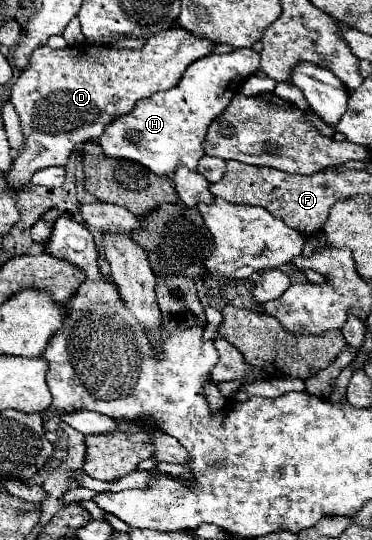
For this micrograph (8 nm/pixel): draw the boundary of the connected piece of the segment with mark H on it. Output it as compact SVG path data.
M237 49L227 55L207 55L195 61L173 89L139 99L129 115L107 125L99 145L107 157L129 159L147 167L155 175L173 175L179 165L197 171L197 163L205 157L203 141L211 121L223 113L241 83L260 70L260 54L253 49Z

